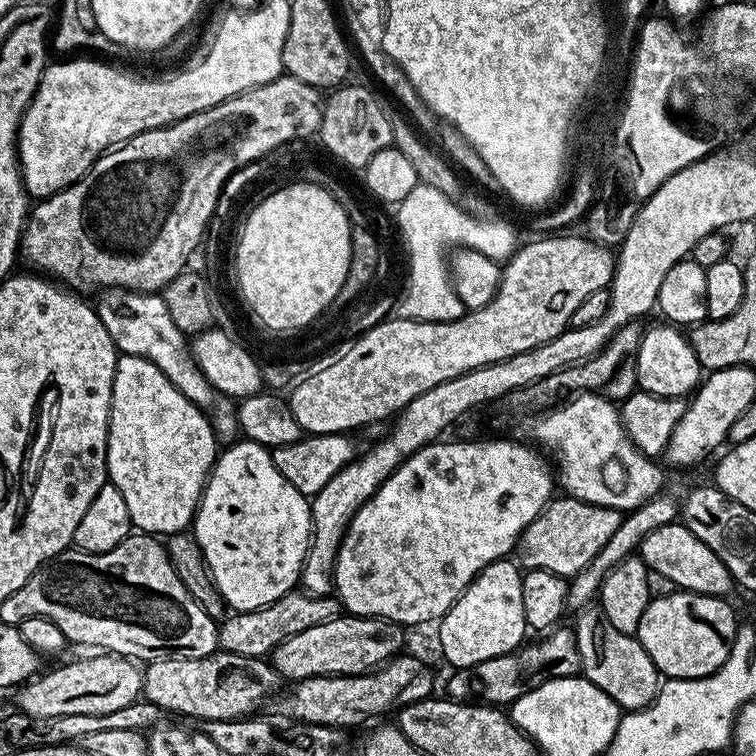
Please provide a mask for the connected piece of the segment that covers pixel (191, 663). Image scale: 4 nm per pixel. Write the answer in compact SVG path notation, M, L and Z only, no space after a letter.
M217 650L206 658L170 658L163 662L149 663L144 672L142 696L145 701L158 705L165 713L177 712L180 716L193 716L193 721L196 722L201 720L241 720L259 713L264 699L272 695L275 697L281 691L280 684L282 685L282 677L267 659L239 656L237 653Z

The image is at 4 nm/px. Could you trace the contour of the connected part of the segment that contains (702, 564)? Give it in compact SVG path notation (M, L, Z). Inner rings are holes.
M673 522L666 526L658 526L658 530L650 530L646 538L642 538L638 554L643 558L649 572L662 574L662 578L670 578L670 582L685 592L696 592L699 596L727 597L728 591L734 588L732 576L726 566L699 540L683 522Z

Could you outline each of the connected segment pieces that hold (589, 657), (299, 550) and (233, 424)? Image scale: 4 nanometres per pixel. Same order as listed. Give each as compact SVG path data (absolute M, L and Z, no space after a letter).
M584 610L574 623L578 654L580 655L580 672L585 680L594 682L598 690L610 694L614 702L622 710L638 712L652 703L660 690L662 677L656 671L650 654L640 645L635 636L622 634L622 630L614 630L610 622L599 611Z
M243 438L225 448L228 449L217 455L208 483L204 485L204 493L200 495L194 535L212 582L225 605L237 613L248 612L273 603L299 585L308 546L312 543L312 506L309 497L294 490L294 486L278 474L278 466L274 466L269 449Z
M105 288L99 294L101 296L94 300L94 307L102 318L102 326L106 326L106 334L110 334L117 353L154 362L154 366L158 366L158 370L166 374L169 382L208 417L213 432L221 441L235 441L240 432L236 413L237 401L217 390L206 378L206 374L202 374L196 359L189 351L186 333L178 330L178 326L174 326L174 318L170 318L170 310L163 295L154 292L131 292L129 288Z

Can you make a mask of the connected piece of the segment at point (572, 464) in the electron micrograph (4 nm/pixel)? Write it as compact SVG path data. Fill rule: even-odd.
M582 392L573 395L556 407L537 415L535 420L536 425L532 428L532 436L537 440L535 443L554 461L554 472L558 477L559 487L561 484L564 487L563 491L575 500L581 500L599 508L616 508L621 514L627 514L633 508L642 506L650 498L659 496L665 491L664 476L656 465L657 461L643 456L632 445L620 421L619 407L599 392Z

